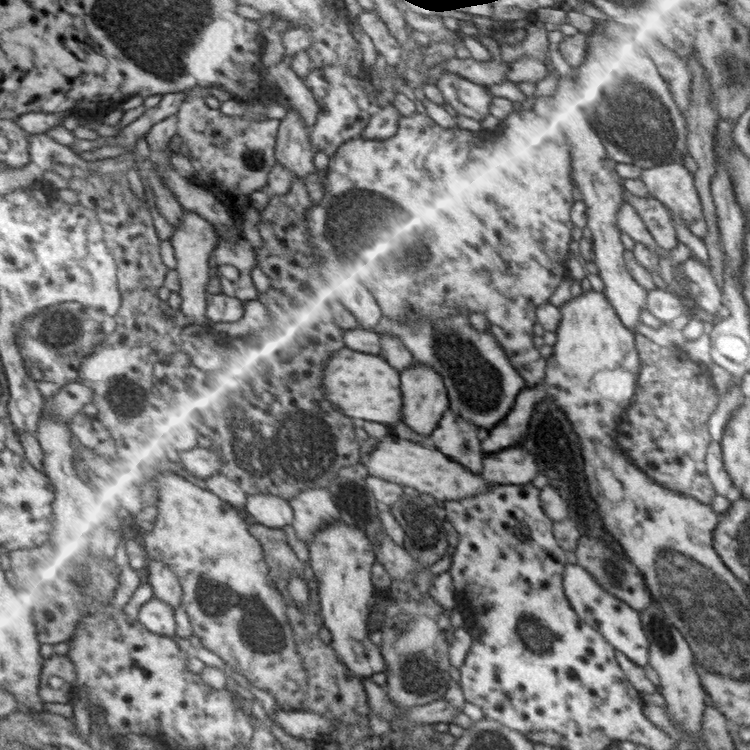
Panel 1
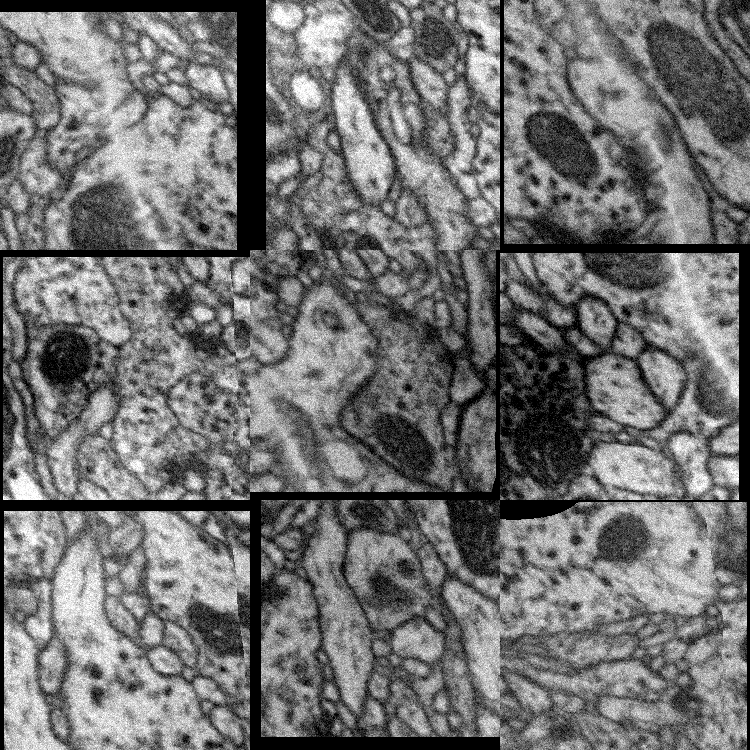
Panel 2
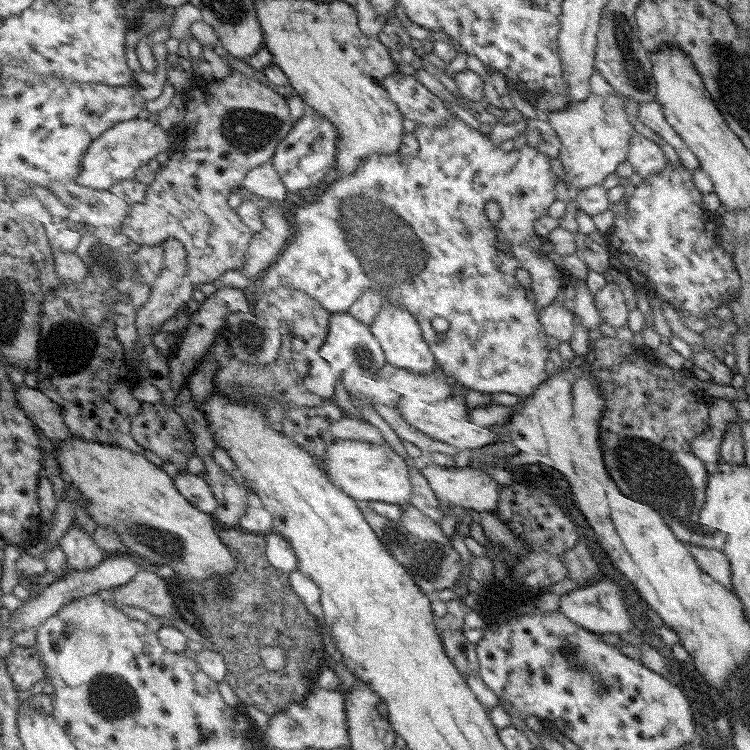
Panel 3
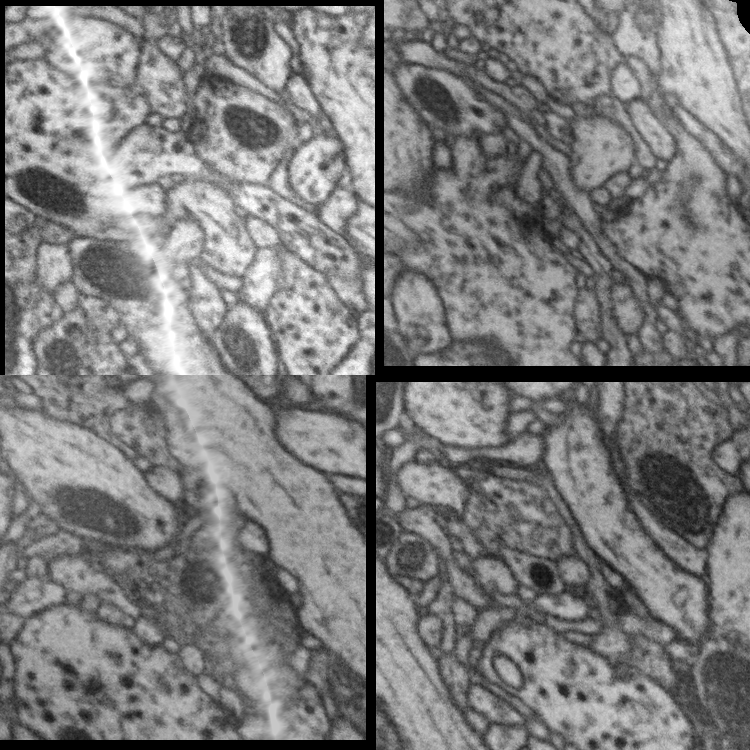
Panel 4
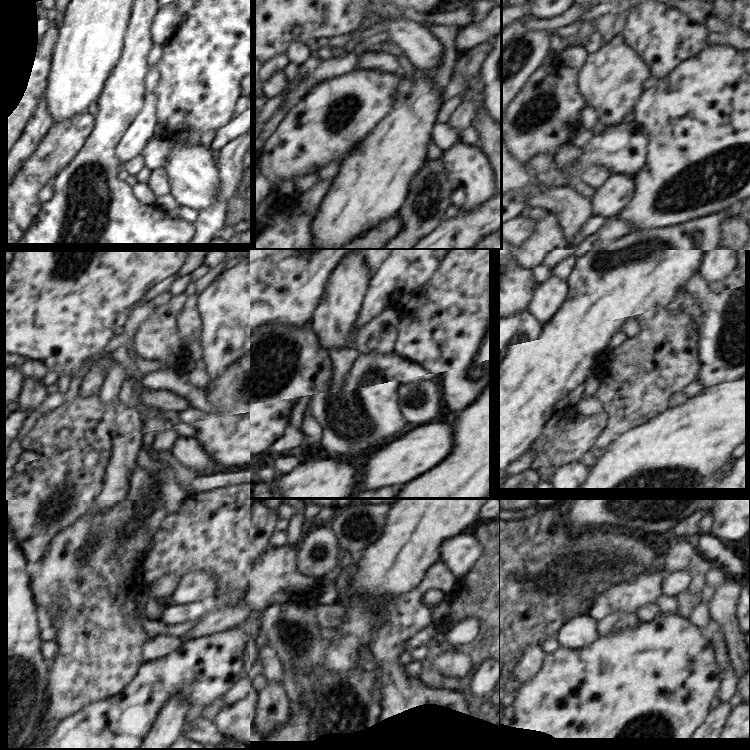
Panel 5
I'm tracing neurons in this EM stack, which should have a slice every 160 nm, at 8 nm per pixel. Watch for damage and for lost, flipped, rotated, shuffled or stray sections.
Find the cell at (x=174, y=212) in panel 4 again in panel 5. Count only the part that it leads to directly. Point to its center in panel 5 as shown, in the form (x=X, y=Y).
(x=542, y=249)

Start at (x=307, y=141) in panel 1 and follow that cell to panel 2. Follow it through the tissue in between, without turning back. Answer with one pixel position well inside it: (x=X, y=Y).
(x=38, y=174)

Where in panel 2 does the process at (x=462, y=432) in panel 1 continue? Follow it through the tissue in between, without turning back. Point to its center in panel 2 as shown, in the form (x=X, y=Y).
(x=691, y=454)

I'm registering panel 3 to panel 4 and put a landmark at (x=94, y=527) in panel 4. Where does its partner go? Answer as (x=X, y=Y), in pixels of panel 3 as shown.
(x=117, y=537)

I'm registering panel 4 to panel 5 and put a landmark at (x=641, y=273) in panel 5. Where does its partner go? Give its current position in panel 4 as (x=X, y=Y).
(x=126, y=303)

